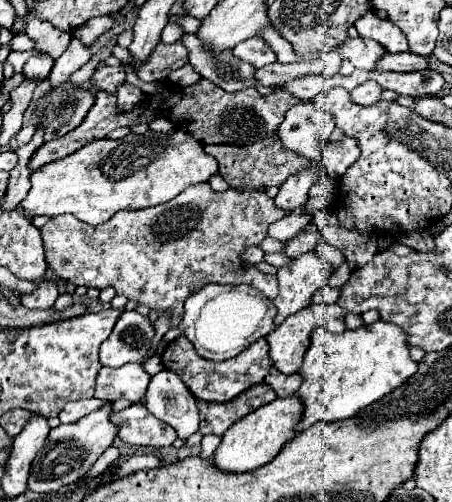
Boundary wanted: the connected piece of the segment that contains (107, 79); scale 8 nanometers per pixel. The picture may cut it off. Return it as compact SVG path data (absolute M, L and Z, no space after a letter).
M97 68L93 74L95 90L109 90L115 94L115 88L125 82L123 68Z

